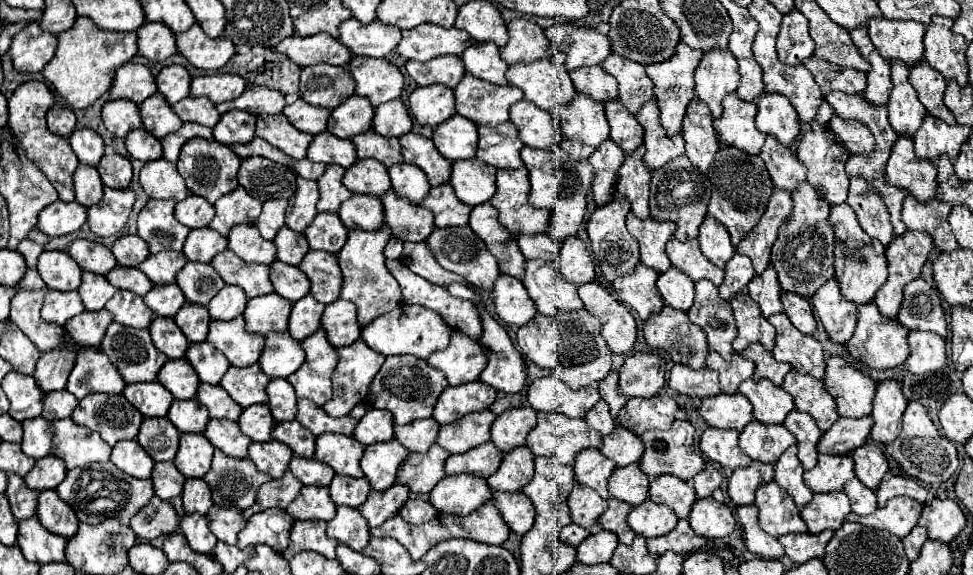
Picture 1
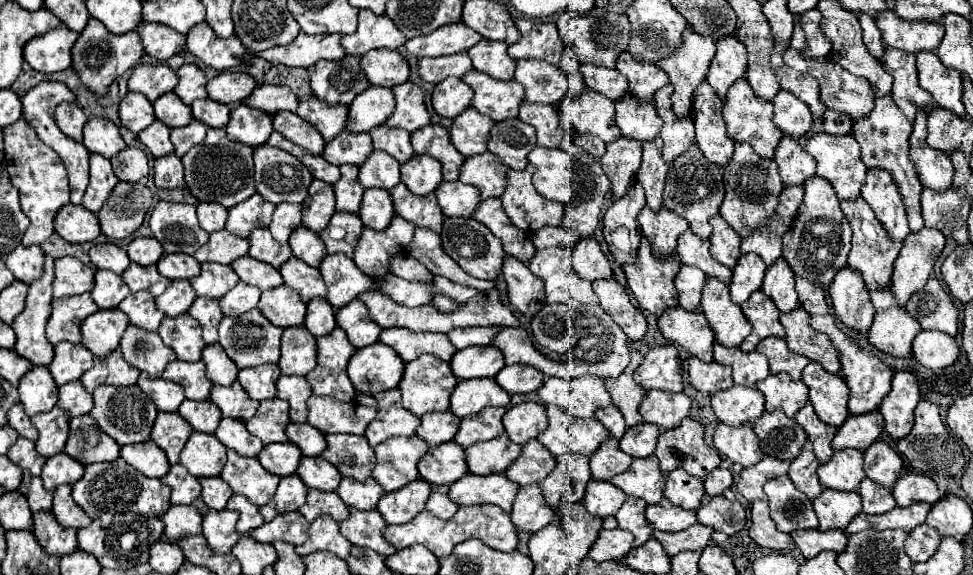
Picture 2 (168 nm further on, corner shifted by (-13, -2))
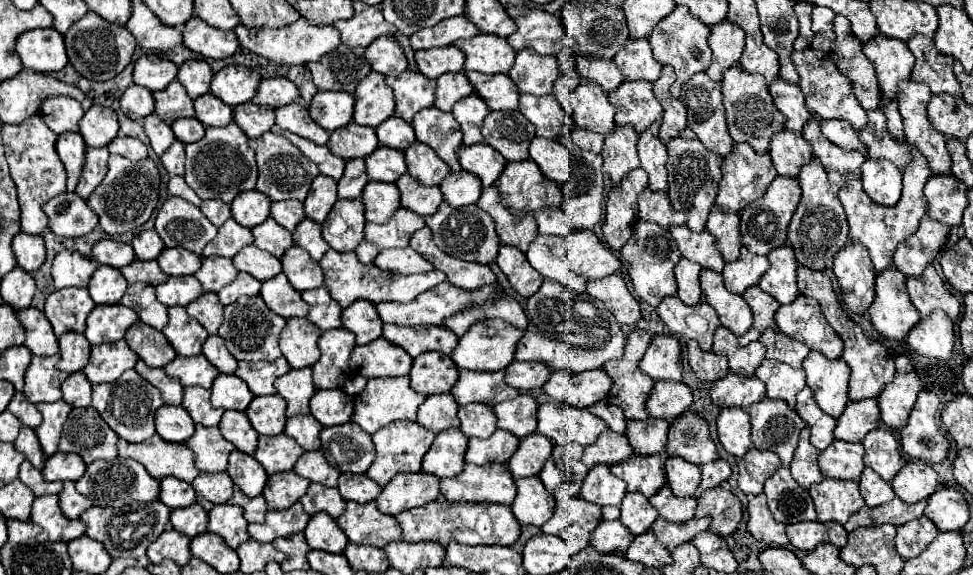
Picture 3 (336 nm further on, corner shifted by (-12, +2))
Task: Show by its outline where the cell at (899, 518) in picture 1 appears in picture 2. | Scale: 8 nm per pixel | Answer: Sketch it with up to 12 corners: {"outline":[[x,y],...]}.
{"outline":[[928,503],[894,507],[884,515],[860,513],[846,533],[904,529],[926,521]]}

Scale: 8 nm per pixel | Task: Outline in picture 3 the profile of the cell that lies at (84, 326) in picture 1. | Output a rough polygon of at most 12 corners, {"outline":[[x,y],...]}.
{"outline":[[121,303],[95,305],[85,337],[91,345],[113,343],[137,321]]}

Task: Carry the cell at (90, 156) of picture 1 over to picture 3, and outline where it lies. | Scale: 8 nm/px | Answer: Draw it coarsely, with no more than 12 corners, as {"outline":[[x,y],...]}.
{"outline":[[91,105],[79,127],[89,147],[105,147],[119,131],[117,113]]}

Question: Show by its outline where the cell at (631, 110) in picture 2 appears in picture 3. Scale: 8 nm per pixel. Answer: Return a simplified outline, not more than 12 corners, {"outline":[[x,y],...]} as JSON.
{"outline":[[623,81],[609,93],[615,123],[637,133],[663,115],[649,81]]}

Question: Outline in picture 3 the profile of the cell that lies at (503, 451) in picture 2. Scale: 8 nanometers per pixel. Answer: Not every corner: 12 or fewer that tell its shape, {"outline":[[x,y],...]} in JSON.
{"outline":[[495,431],[489,439],[469,439],[465,461],[507,463],[519,437]]}

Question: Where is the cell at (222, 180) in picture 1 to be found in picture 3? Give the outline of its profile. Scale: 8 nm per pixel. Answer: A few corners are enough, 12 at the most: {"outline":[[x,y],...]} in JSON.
{"outline":[[237,123],[187,145],[185,181],[231,203],[255,189],[255,151]]}

